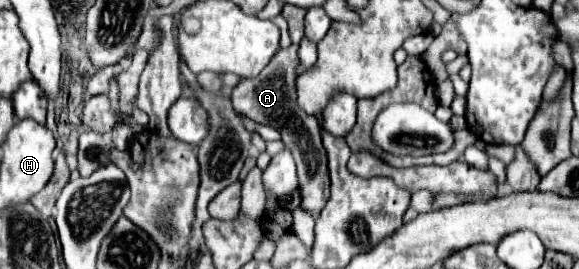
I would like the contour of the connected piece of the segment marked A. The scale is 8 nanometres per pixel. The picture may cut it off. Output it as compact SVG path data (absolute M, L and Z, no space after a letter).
M290 45L288 49L278 49L276 57L270 61L270 65L266 65L266 69L262 69L262 73L258 77L242 79L234 87L232 105L234 105L234 111L238 111L238 115L242 115L242 117L248 117L248 119L252 119L256 123L270 123L276 129L280 127L282 141L292 149L296 165L298 165L298 181L300 181L300 195L302 195L300 207L304 211L308 211L316 219L316 217L320 217L326 201L330 199L330 177L328 177L328 165L326 165L326 151L324 151L322 141L320 141L318 121L314 121L314 117L304 113L302 109L298 111L298 105L296 105L296 93L294 93L294 81L296 81L294 69L296 67L298 67L298 45Z

